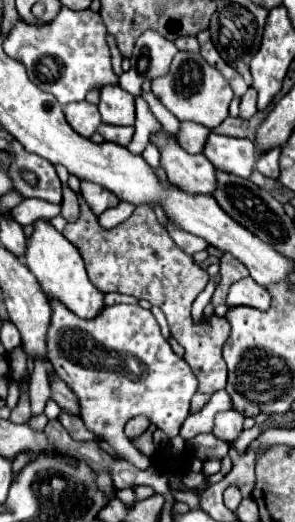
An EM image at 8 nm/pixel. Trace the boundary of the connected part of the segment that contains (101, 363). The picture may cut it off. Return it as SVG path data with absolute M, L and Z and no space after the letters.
M49 300L53 316L51 316L51 328L47 334L47 350L49 350L49 362L53 370L59 374L61 380L67 382L67 386L77 394L81 404L81 418L85 426L99 434L103 440L107 440L115 452L119 452L125 460L131 462L136 468L146 470L151 466L149 458L141 454L124 433L125 424L133 416L147 416L151 424L161 428L169 440L173 440L179 434L179 428L183 420L189 416L189 404L191 396L197 390L197 378L187 366L183 358L179 358L169 342L161 336L159 324L153 318L149 310L139 308L139 304L117 304L107 306L95 320L81 320L75 314L71 314L63 304L57 300Z

